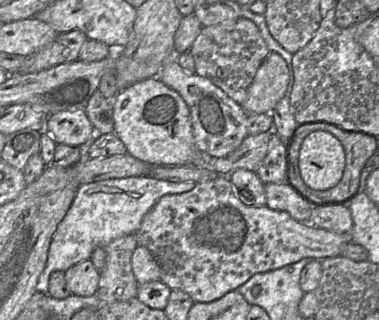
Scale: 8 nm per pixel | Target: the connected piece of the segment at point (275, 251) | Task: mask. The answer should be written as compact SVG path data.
M220 175L213 180L197 183L189 192L161 197L144 216L136 236L139 246L146 247L158 263L161 281L171 289L184 291L195 303L201 303L215 301L237 290L256 273L279 269L303 258L321 260L340 256L342 246L351 242L347 234L306 224L284 211L243 204L229 178Z

